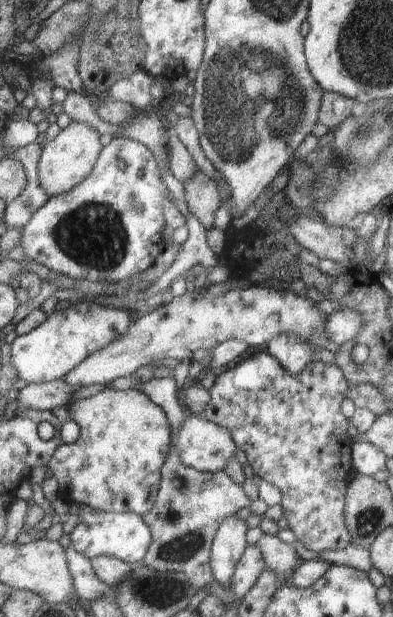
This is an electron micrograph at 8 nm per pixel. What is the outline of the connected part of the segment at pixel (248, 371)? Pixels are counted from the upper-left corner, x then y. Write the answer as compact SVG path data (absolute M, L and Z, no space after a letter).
M257 352L253 356L243 360L239 365L233 366L219 374L210 388L212 400L207 406L203 417L210 422L225 426L232 431L233 437L236 439L237 445L246 454L247 463L250 464L254 473L268 483L276 486L282 493L280 505L283 509L283 516L288 521L288 527L295 533L297 544L303 543L305 548L311 551L325 551L325 549L343 549L347 545L351 545L352 537L346 523L343 523L343 493L347 493L347 481L353 479L351 477L355 473L354 465L351 465L352 445L347 437L347 419L343 419L341 411L339 411L339 403L343 401L343 391L347 391L347 385L343 379L344 374L341 373L339 367L334 363L323 363L319 359L313 359L299 373L292 374L286 370L280 361L269 352Z

